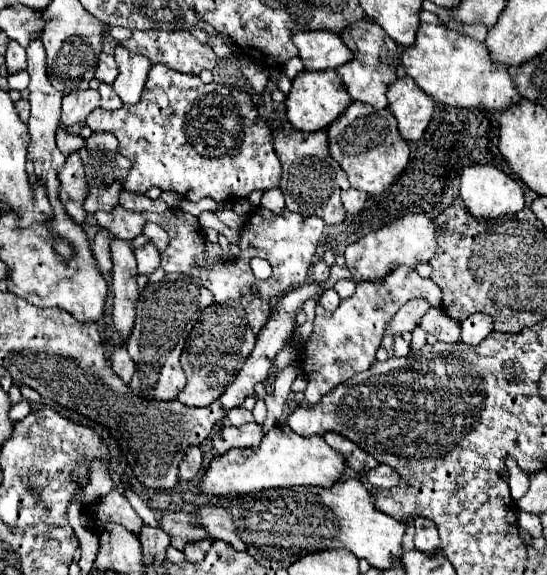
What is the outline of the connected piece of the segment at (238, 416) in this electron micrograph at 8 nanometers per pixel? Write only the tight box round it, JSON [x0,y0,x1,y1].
[228,406,254,426]

